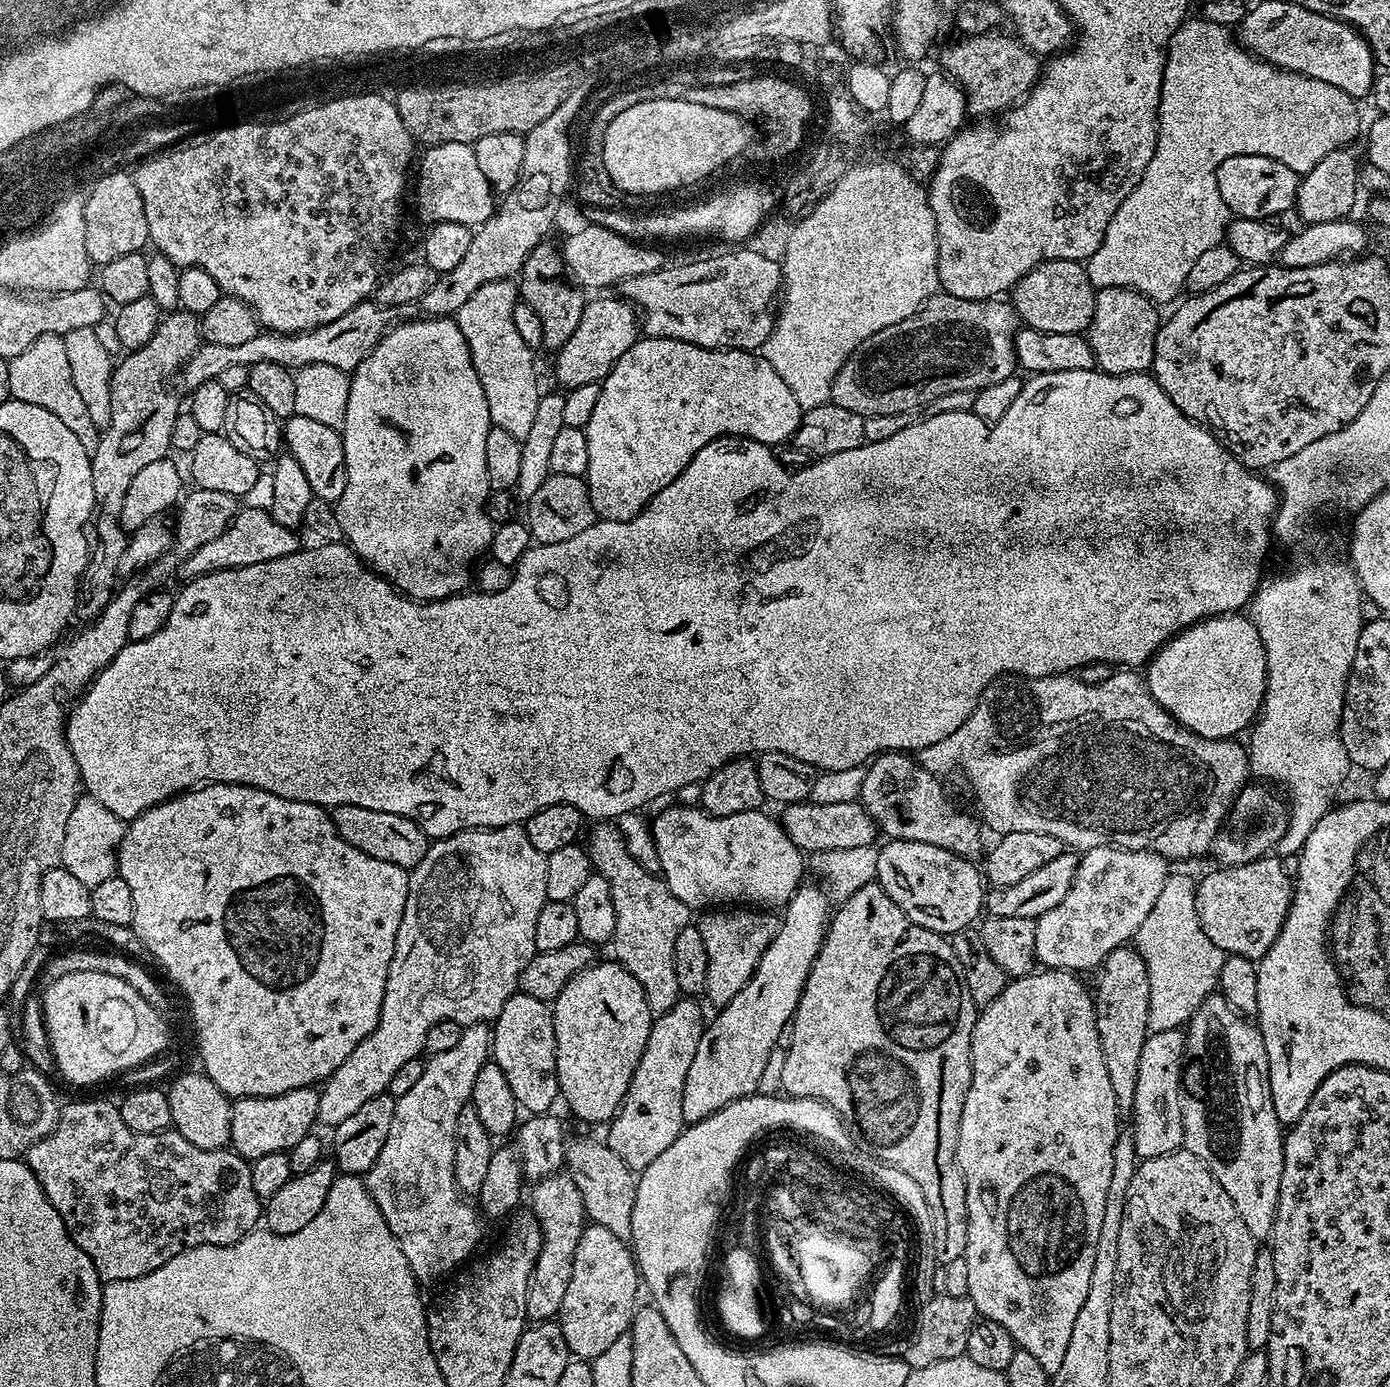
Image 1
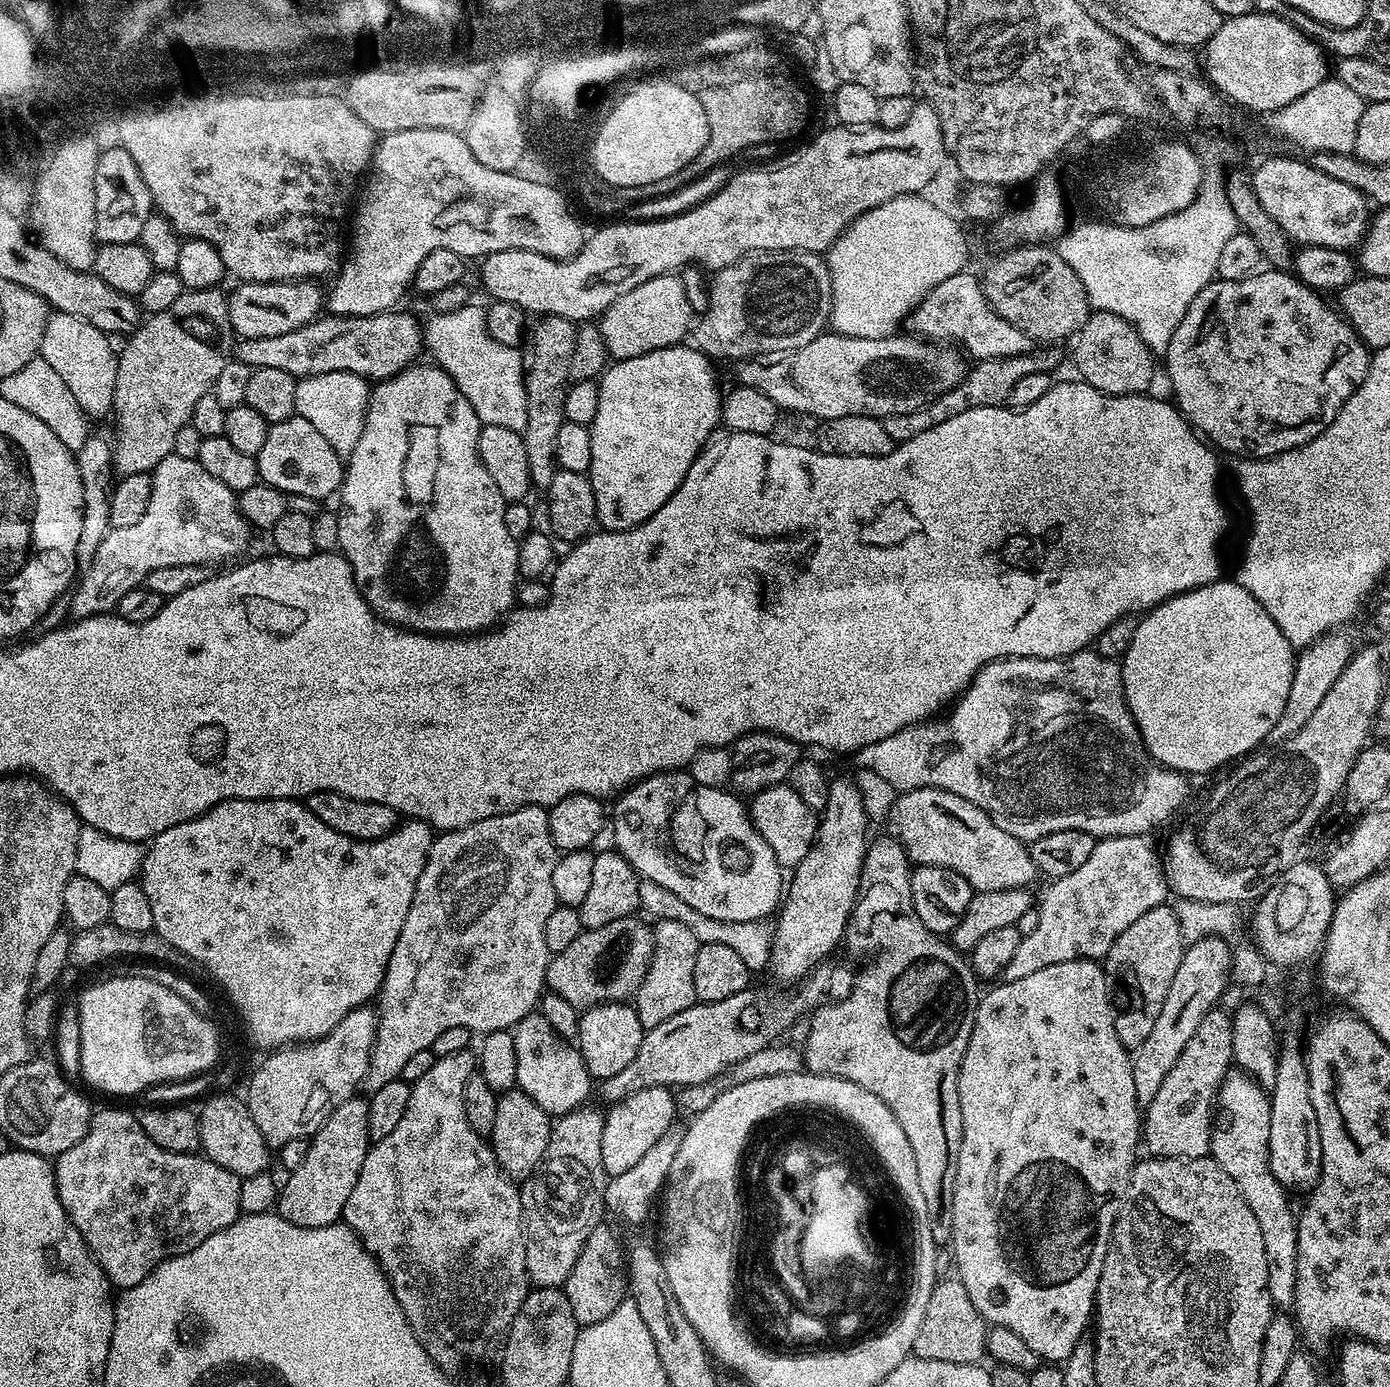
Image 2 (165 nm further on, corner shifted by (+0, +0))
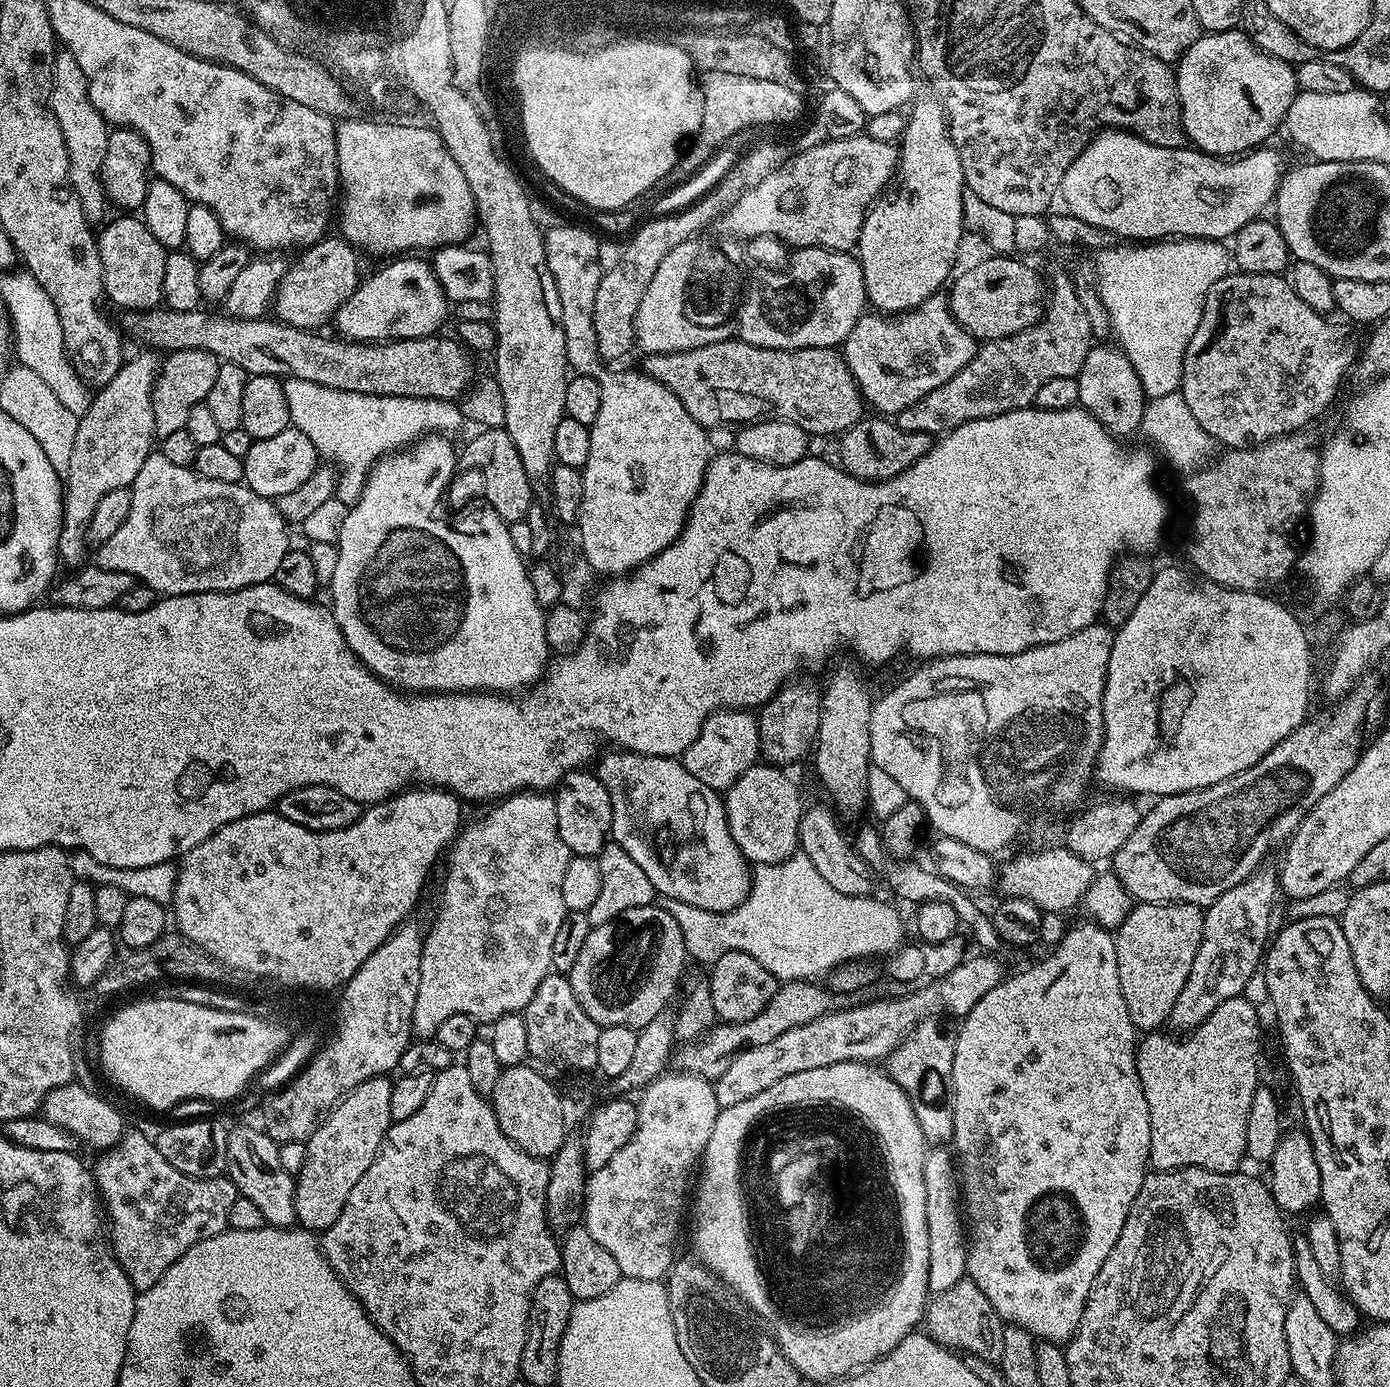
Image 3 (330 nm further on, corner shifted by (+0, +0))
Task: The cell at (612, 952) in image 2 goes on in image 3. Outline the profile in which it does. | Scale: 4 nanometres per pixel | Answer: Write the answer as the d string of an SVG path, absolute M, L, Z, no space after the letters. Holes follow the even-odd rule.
M651 903L626 910L610 922L593 926L590 934L586 934L586 943L578 953L578 959L566 975L574 990L574 998L578 998L582 1010L586 1010L586 1014L590 1014L590 1018L594 1018L594 1022L601 1028L626 1026L639 1030L654 1022L654 1018L658 1018L658 1014L669 1007L668 1003L675 992L677 995L686 970L684 960L688 959L678 922L674 922L674 918L670 918L664 908Z

